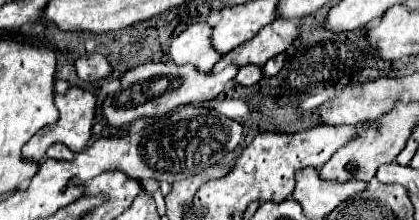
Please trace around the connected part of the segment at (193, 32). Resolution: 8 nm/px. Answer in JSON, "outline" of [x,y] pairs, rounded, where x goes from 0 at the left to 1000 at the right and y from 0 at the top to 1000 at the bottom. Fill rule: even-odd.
{"outline":[[[465,105],[446,123],[403,214],[403,268],[422,295],[456,286],[470,314],[508,314],[508,295],[527,268],[527,241],[504,205],[504,114]]]}

